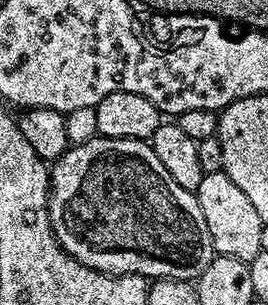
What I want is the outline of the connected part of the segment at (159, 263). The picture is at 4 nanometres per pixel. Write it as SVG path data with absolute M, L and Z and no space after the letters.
M97 135L95 139L71 145L68 151L62 153L51 165L48 213L52 233L58 238L62 250L66 254L70 254L78 262L82 262L94 270L108 272L112 276L142 276L158 280L195 281L196 277L202 274L202 270L206 270L206 266L210 266L214 255L210 230L206 230L206 217L202 214L202 206L198 206L195 192L178 186L178 182L174 182L174 178L170 178L166 166L162 166L162 162L158 162L158 154L154 154L151 143L142 140L111 140Z

